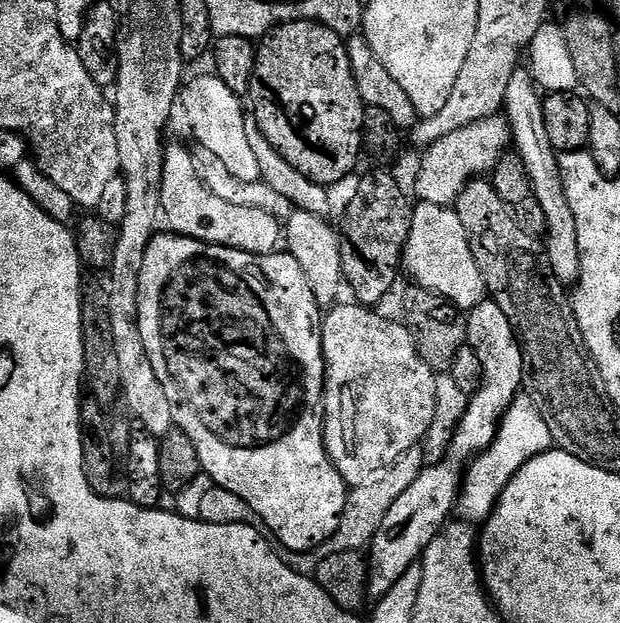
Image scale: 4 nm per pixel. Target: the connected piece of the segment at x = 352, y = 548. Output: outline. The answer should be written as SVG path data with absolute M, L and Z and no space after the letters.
M419 447L410 449L406 454L402 454L402 458L398 458L398 462L394 462L391 468L378 470L378 474L370 474L370 478L366 482L355 485L349 491L348 501L335 534L322 546L313 548L311 552L281 551L282 562L286 562L286 566L290 566L290 570L301 572L304 576L312 576L317 566L326 558L330 558L330 554L358 552L367 549L367 544L375 536L377 539L382 526L382 518L386 518L390 506L394 506L394 502L398 502L398 497L413 485L414 478L418 478L418 474L426 467L426 459L424 460L420 451Z

